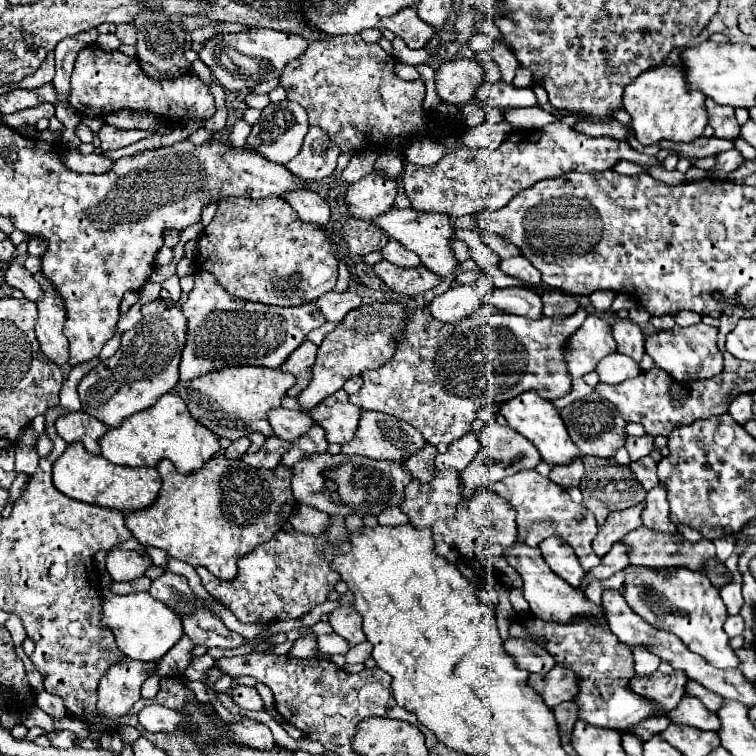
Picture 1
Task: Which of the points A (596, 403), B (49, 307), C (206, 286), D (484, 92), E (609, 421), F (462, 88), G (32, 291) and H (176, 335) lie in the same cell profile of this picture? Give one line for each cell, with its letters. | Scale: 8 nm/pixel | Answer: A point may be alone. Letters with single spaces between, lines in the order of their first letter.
A E
B
C
D
F
G
H

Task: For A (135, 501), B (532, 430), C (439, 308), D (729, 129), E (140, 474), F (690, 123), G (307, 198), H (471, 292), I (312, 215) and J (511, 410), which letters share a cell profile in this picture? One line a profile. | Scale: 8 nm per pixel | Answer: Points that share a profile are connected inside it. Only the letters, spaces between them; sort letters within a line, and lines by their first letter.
A E
B J
C H
D
F
G I

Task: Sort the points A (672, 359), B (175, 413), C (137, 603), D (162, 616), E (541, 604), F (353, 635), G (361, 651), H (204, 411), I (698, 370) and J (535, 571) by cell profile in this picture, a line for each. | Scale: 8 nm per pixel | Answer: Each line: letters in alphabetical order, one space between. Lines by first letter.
A I
B
C D
E J
F
G
H

